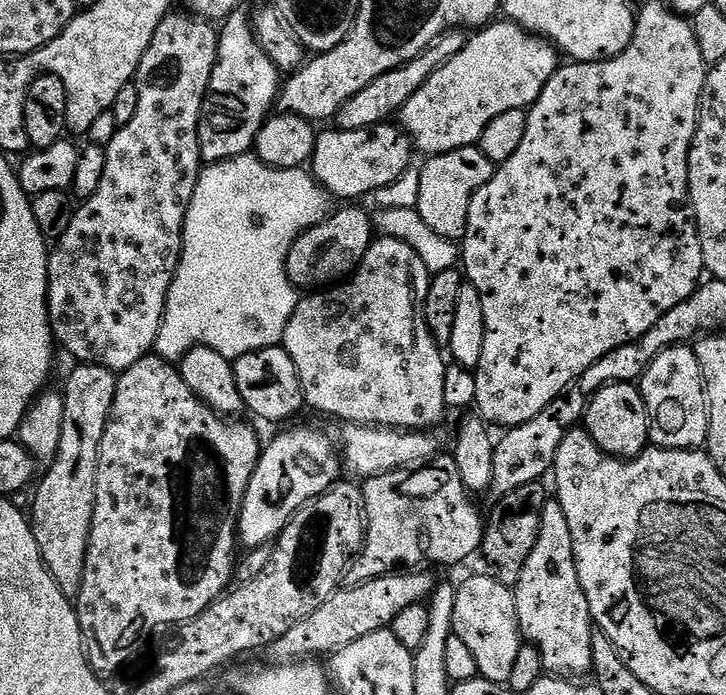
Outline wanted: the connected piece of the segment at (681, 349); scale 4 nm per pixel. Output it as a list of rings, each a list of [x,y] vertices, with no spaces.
[[[677,346],[662,350],[654,362],[644,371],[638,381],[642,398],[648,411],[648,439],[658,448],[686,448],[700,450],[708,443],[708,395],[704,389],[702,366],[695,351],[688,346]]]

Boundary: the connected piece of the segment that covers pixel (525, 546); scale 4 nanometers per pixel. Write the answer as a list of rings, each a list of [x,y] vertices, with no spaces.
[[[543,483],[518,486],[510,494],[499,497],[495,501],[496,509],[492,517],[487,517],[484,525],[484,543],[482,557],[489,564],[491,575],[509,586],[515,586],[518,578],[522,578],[522,570],[526,566],[526,558],[530,558],[530,550],[534,550],[534,542],[538,542],[540,529],[540,511],[550,499],[550,492],[544,489]]]

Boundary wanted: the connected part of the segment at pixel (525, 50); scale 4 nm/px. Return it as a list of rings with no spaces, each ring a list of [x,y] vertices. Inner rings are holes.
[[[507,18],[493,22],[469,35],[462,50],[458,50],[454,58],[450,58],[436,68],[434,74],[430,74],[422,90],[418,90],[418,94],[414,94],[414,98],[410,98],[410,102],[406,102],[404,109],[398,113],[399,127],[411,140],[413,149],[417,153],[424,152],[425,157],[479,145],[482,130],[486,130],[486,126],[494,122],[498,114],[506,114],[506,110],[531,108],[542,94],[546,82],[550,82],[561,64],[562,56],[556,45],[544,37],[527,32],[522,25],[513,24]]]

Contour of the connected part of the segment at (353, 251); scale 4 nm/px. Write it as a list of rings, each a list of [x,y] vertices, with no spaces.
[[[340,206],[337,212],[335,209],[313,228],[307,228],[294,246],[290,246],[286,274],[297,290],[323,290],[335,286],[347,280],[356,271],[362,258],[366,258],[366,250],[370,250],[374,239],[374,220],[356,207],[360,206]]]

